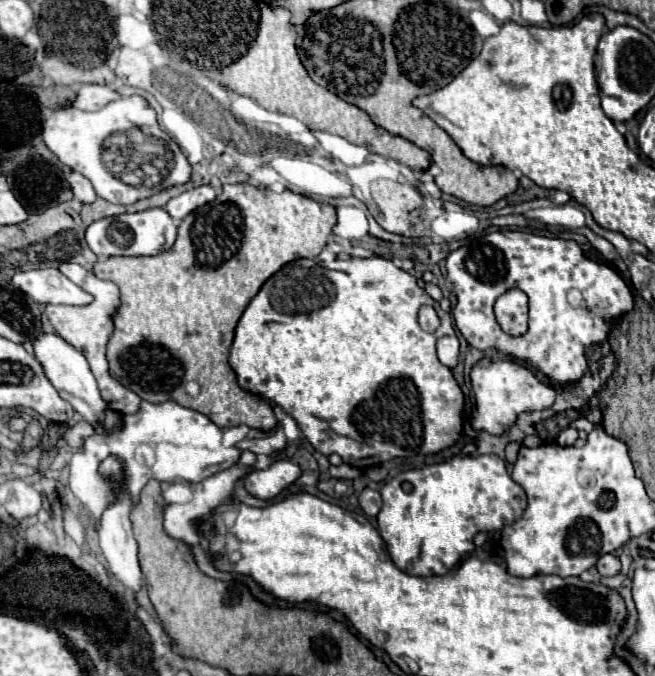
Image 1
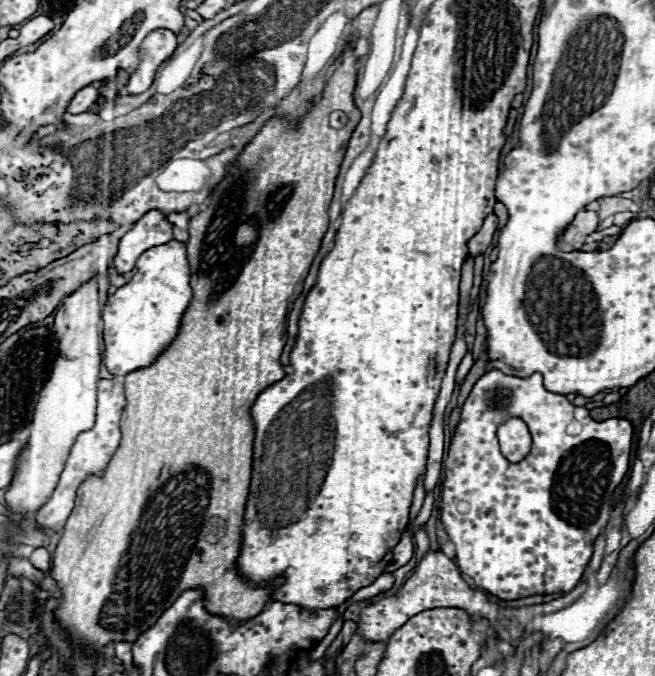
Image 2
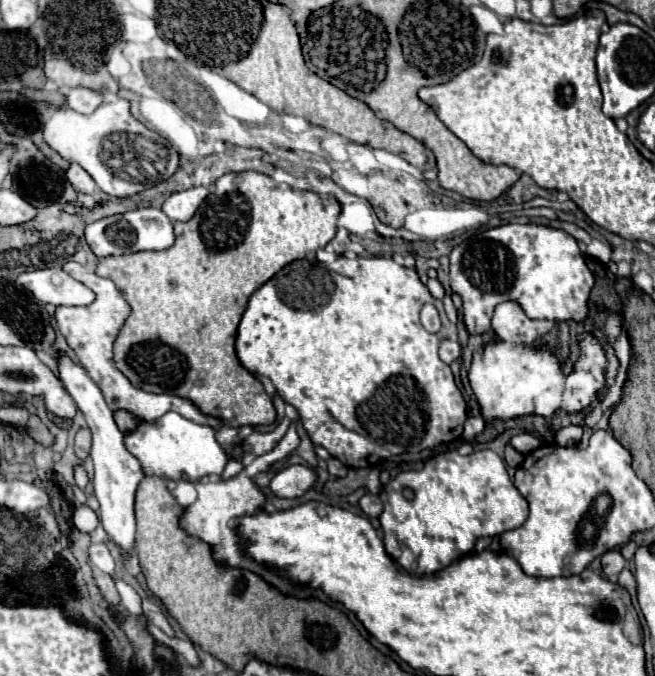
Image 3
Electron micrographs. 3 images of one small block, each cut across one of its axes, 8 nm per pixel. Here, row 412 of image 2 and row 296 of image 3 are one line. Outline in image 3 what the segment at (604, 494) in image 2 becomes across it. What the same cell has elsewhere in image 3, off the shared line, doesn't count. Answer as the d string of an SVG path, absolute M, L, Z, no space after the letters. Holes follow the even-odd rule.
M506 224L476 232L450 252L450 288L462 296L462 314L468 334L490 332L494 306L504 300L518 300L528 318L552 320L554 324L588 320L588 296L594 286L594 274L578 248L578 242L554 228L536 224Z

